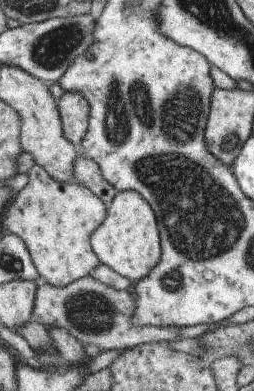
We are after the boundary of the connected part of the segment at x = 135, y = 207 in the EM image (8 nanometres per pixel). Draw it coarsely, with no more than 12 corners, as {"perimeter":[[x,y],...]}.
{"perimeter":[[115,192],[94,252],[134,284],[158,263],[154,214]]}

